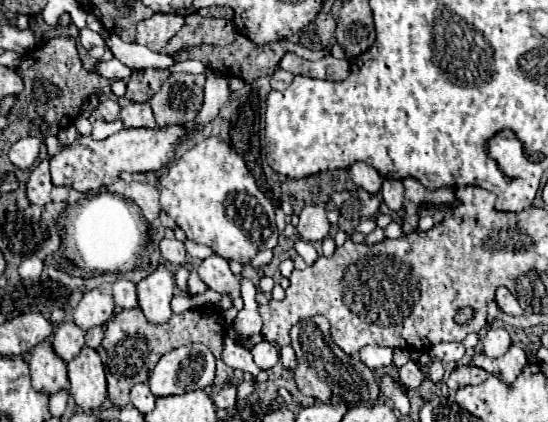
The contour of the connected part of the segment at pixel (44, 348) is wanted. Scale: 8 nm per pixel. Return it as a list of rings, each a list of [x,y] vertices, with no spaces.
[[[48,341],[38,343],[38,347],[32,349],[30,375],[32,375],[32,389],[44,395],[66,391],[70,385],[66,363],[54,353]]]

